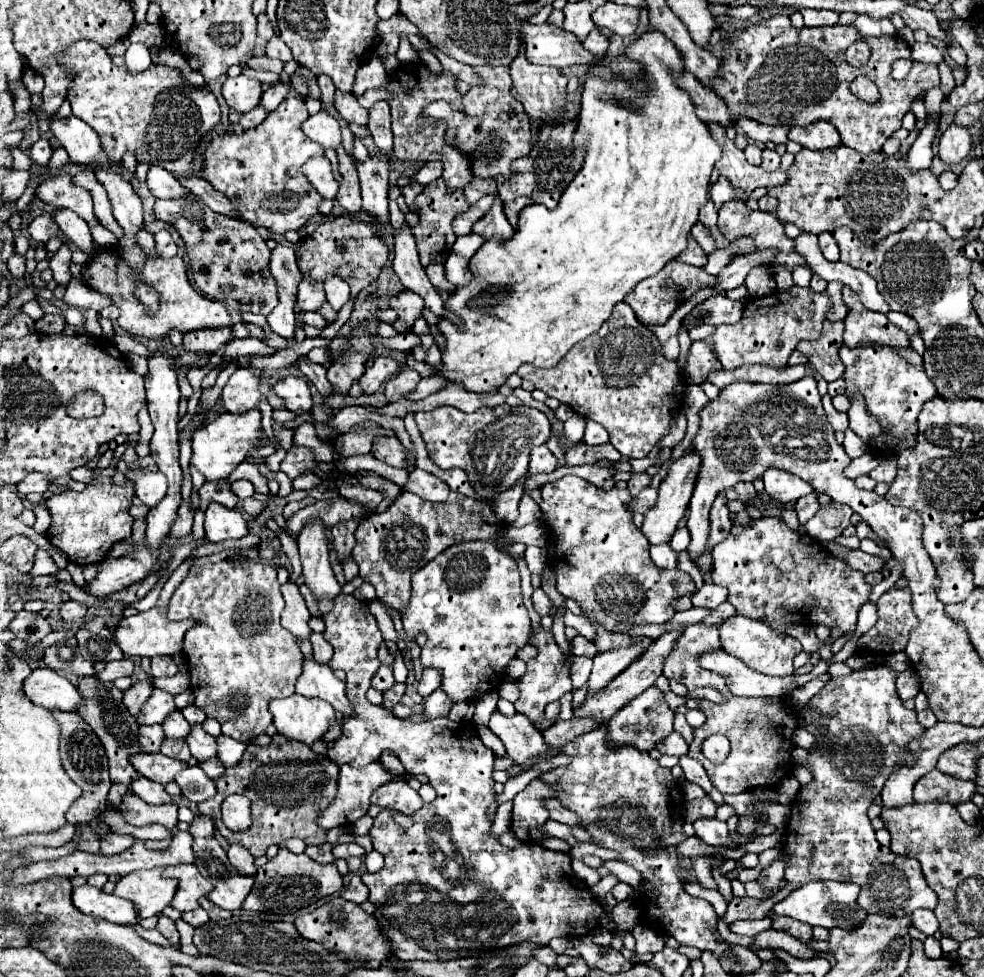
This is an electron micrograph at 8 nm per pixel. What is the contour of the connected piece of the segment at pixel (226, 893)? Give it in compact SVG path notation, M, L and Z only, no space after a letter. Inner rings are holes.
M197 814L191 822L191 828L189 828L189 834L195 838L193 842L193 850L195 850L195 864L199 868L199 872L205 876L205 878L211 878L211 884L213 884L213 890L211 894L207 894L207 898L217 904L219 908L223 910L239 910L243 900L247 898L251 886L253 886L253 878L249 876L241 876L237 874L237 870L229 864L227 860L227 854L225 850L221 848L221 844L215 840L215 822L211 822L211 818L203 816L203 814Z

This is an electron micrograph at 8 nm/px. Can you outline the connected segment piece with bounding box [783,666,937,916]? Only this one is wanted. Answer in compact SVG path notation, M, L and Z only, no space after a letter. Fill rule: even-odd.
M867 666L853 670L849 676L829 678L823 690L811 698L811 708L821 712L821 732L815 734L815 748L809 750L805 768L813 774L813 780L799 790L791 804L791 820L785 828L783 850L791 856L785 856L787 882L817 882L817 880L835 880L835 882L855 882L861 886L859 906L869 914L885 916L907 916L919 908L935 908L937 894L927 886L921 866L915 858L897 856L891 848L885 848L875 838L875 828L867 816L871 802L881 794L885 780L889 778L895 766L913 766L915 756L909 752L909 742L919 738L925 728L917 722L915 710L907 710L897 698L895 690L897 672L889 666Z

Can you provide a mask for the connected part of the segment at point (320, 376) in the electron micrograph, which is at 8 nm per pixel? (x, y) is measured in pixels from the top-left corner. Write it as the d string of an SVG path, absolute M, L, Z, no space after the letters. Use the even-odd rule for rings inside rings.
M307 356L297 360L297 368L305 374L307 380L311 380L315 384L317 392L323 396L323 404L329 404L329 396L333 394L333 390L331 390L331 384L327 382L327 378L325 378L327 370L321 364L313 364Z

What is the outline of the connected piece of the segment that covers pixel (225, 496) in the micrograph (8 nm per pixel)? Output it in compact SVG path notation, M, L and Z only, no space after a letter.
M205 482L199 488L199 496L201 496L201 510L205 510L211 502L219 502L227 508L235 508L239 498L231 492L229 482Z

